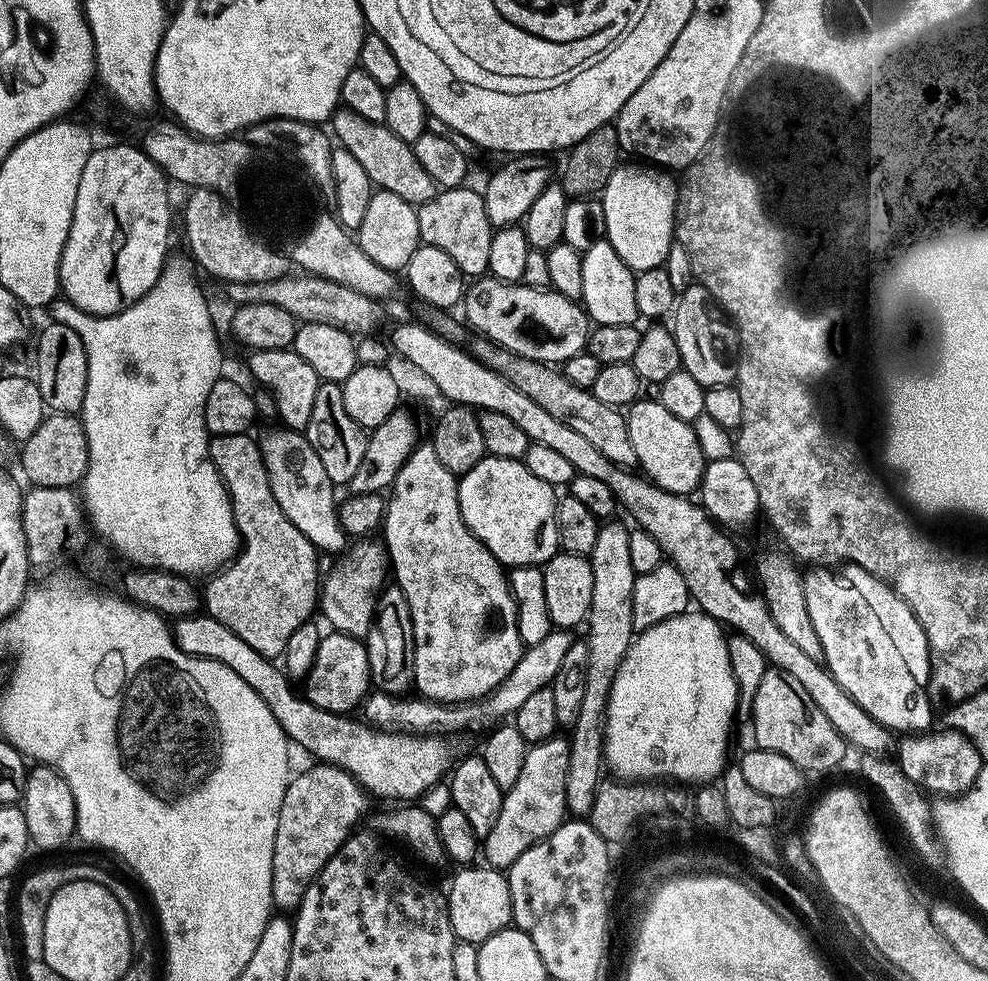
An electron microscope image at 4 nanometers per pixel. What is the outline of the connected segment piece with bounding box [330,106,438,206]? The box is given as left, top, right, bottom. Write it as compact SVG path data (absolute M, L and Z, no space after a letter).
M343 106L337 107L332 113L331 124L330 132L335 143L354 154L354 159L366 169L366 174L379 191L398 194L398 198L410 202L413 206L425 204L436 197L438 186L434 178L430 178L430 174L422 170L422 162L418 162L412 145L398 138L398 134L394 134L394 130L390 130L387 124L362 118L362 114L354 114L354 110Z

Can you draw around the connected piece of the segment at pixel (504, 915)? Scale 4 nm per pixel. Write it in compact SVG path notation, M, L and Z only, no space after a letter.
M491 866L476 867L461 867L457 871L460 873L453 878L452 885L446 888L446 895L450 926L457 941L479 946L486 938L498 934L512 924L512 899L508 877L503 871Z

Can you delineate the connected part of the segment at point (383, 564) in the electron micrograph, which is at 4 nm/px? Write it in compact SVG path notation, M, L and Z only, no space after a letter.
M374 538L357 539L353 543L356 545L352 544L329 572L327 569L322 580L322 591L318 596L319 611L324 611L325 618L332 623L331 627L335 631L347 636L367 637L376 609L376 600L386 587L384 579L387 576L389 579L390 576L388 549L379 539L372 539Z

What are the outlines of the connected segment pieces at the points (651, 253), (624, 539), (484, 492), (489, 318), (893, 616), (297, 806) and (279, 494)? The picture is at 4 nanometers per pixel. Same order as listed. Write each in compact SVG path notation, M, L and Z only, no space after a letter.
M648 164L613 168L601 189L600 216L605 239L635 273L659 268L674 242L677 181L671 173Z
M605 523L598 534L598 542L594 542L594 550L590 557L592 561L592 601L586 617L588 637L588 665L586 666L586 694L582 694L582 710L578 710L576 723L570 729L568 740L568 773L566 774L566 802L565 809L573 817L587 817L588 811L594 806L596 788L599 786L602 773L602 729L604 726L604 705L608 695L608 687L612 685L612 675L618 670L622 658L628 652L634 639L632 627L632 595L637 574L630 566L630 538L629 529L620 524Z
M485 455L458 480L460 509L468 529L505 566L543 566L560 548L556 529L558 496L553 485L534 478L523 460Z
M488 274L483 278L476 278L467 285L462 297L463 319L477 328L481 337L493 340L500 348L510 350L527 360L536 360L540 364L549 366L563 365L565 360L574 358L580 352L585 351L588 345L590 321L588 313L579 303L567 300L562 294L553 292L547 287L531 288L528 282L509 282L497 280L495 276Z
M857 564L809 568L812 569L805 571L802 576L806 610L810 614L814 634L818 634L818 642L822 642L823 661L838 686L842 686L842 690L846 690L846 694L850 694L850 698L854 698L858 706L866 710L866 714L870 714L893 734L919 734L929 731L933 727L933 701L926 691L930 671L928 639L910 605L900 593L895 592L874 574L859 568Z
M323 762L313 763L313 768L289 779L286 794L282 798L282 810L278 810L278 830L274 830L274 858L272 859L272 903L277 909L296 910L300 907L306 890L315 882L316 875L326 866L330 857L353 835L356 823L368 812L369 793L344 768Z
M277 426L272 428L264 437L259 437L262 462L266 466L266 474L270 478L270 490L274 490L274 502L278 502L288 521L306 535L308 541L317 548L317 551L341 553L348 544L348 535L340 524L338 500L334 498L335 485L326 474L318 454L314 454L314 446L310 446L307 435L295 428Z

